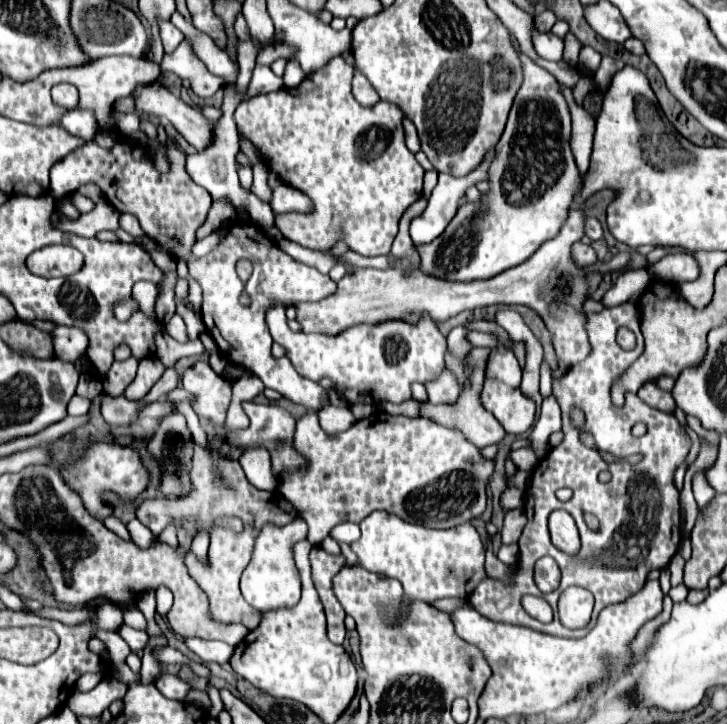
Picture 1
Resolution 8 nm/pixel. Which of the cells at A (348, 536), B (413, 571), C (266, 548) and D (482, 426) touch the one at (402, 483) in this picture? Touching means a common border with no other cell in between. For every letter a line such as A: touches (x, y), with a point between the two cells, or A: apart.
A: touches (341, 522)
B: touches (411, 522)
C: touches (305, 523)
D: touches (454, 428)

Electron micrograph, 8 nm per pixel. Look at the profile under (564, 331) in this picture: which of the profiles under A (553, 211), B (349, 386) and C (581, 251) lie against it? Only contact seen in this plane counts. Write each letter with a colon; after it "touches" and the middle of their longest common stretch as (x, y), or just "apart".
A: touches (502, 271)
B: touches (373, 324)
C: touches (572, 254)

